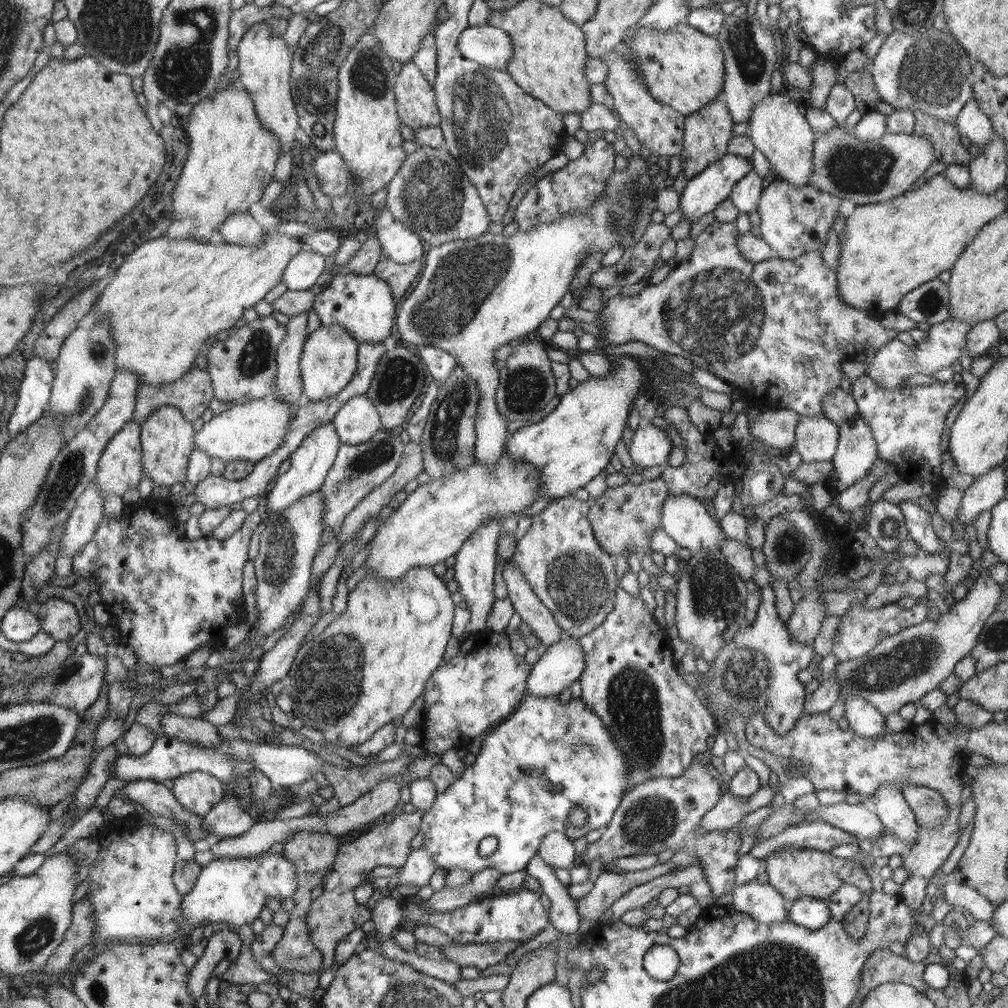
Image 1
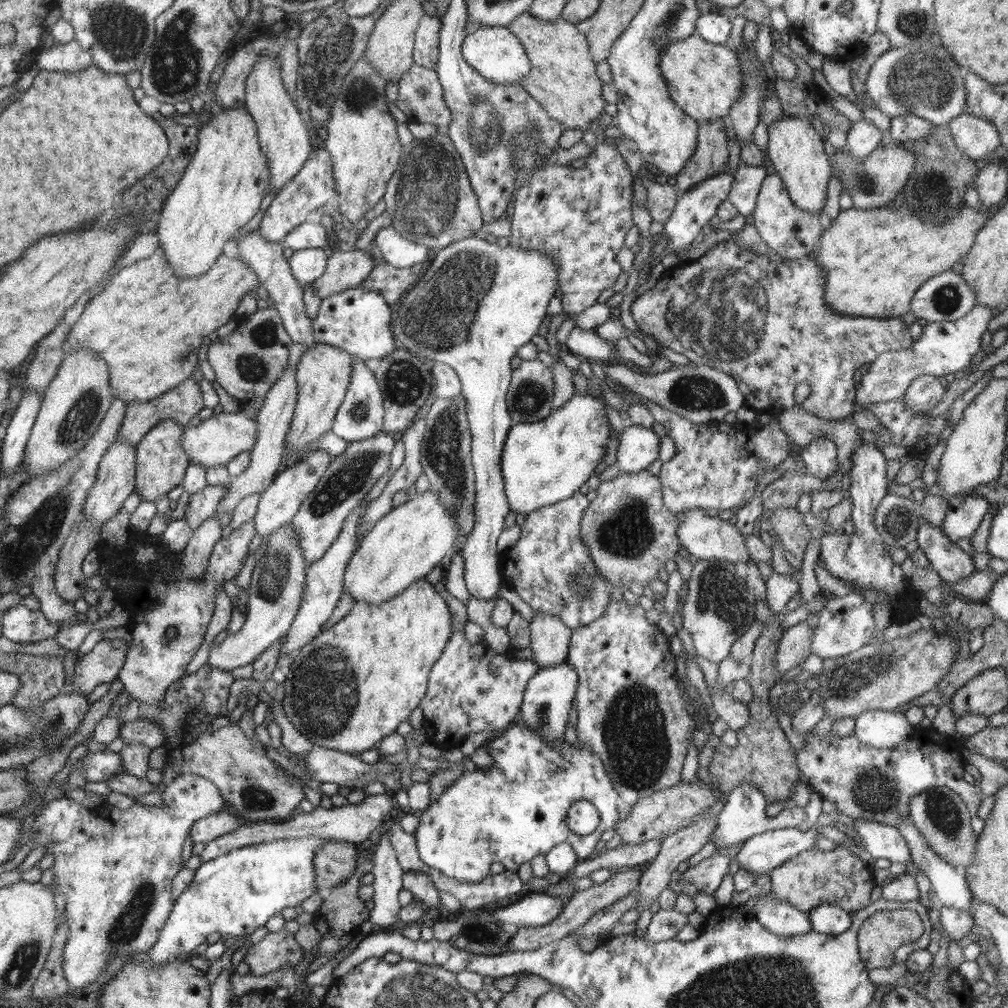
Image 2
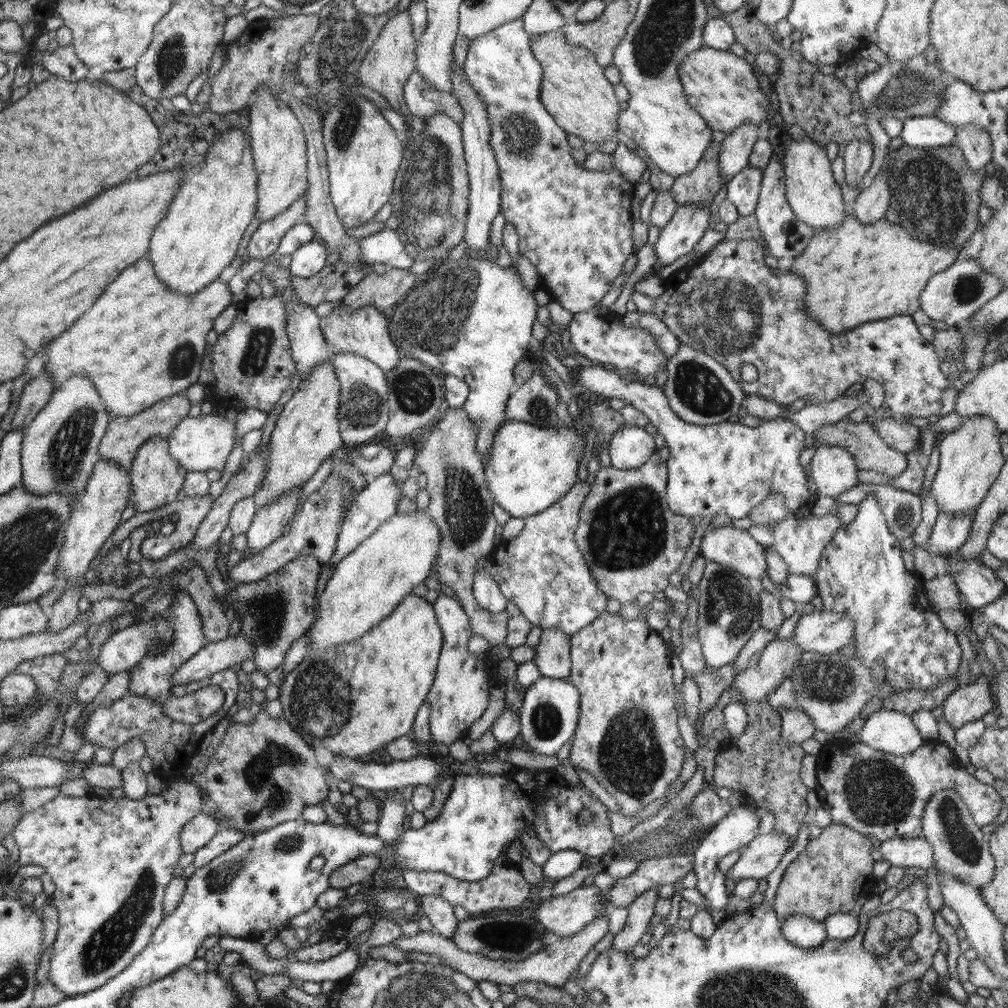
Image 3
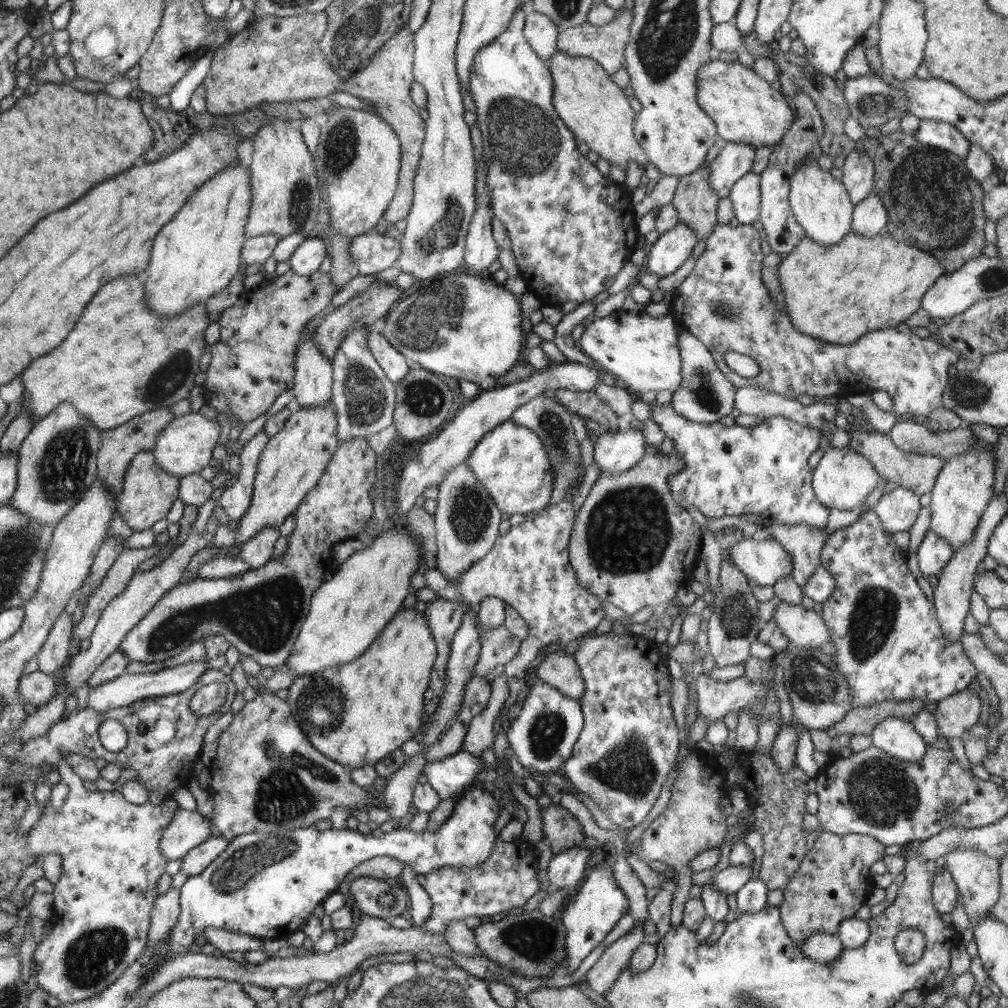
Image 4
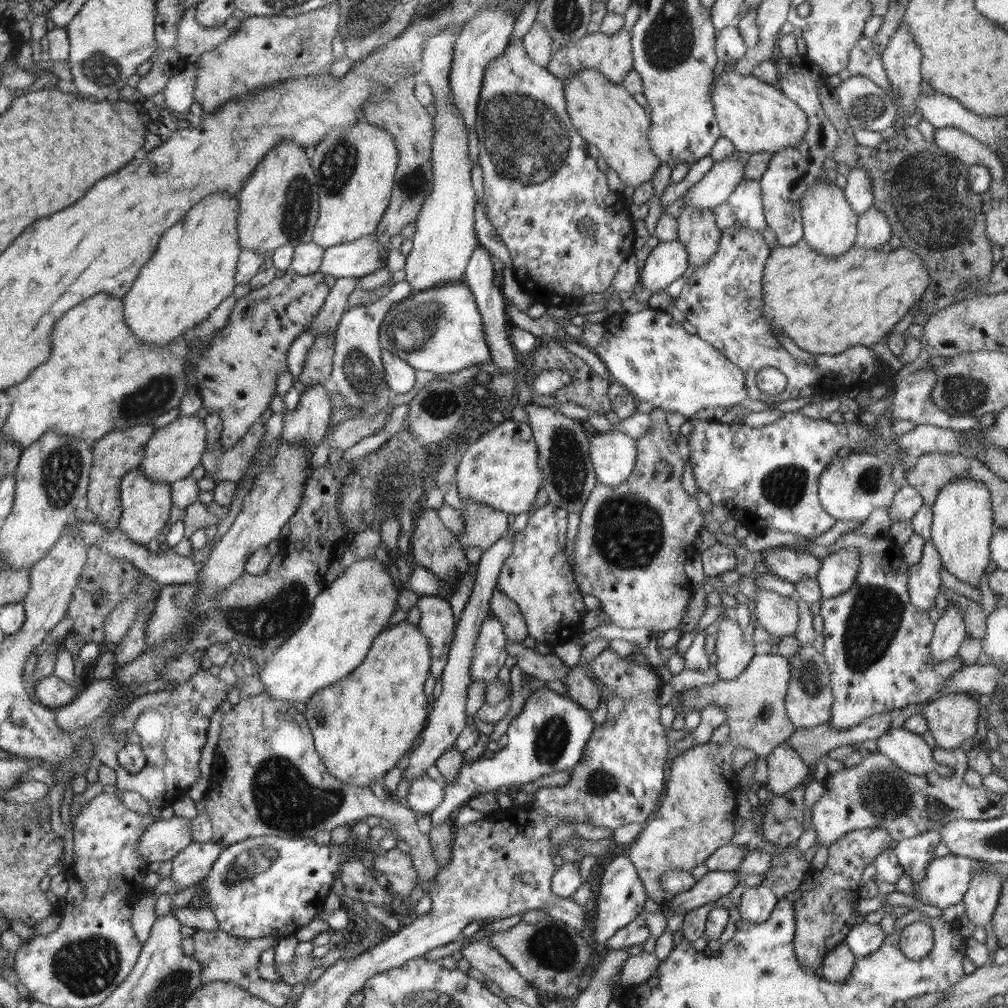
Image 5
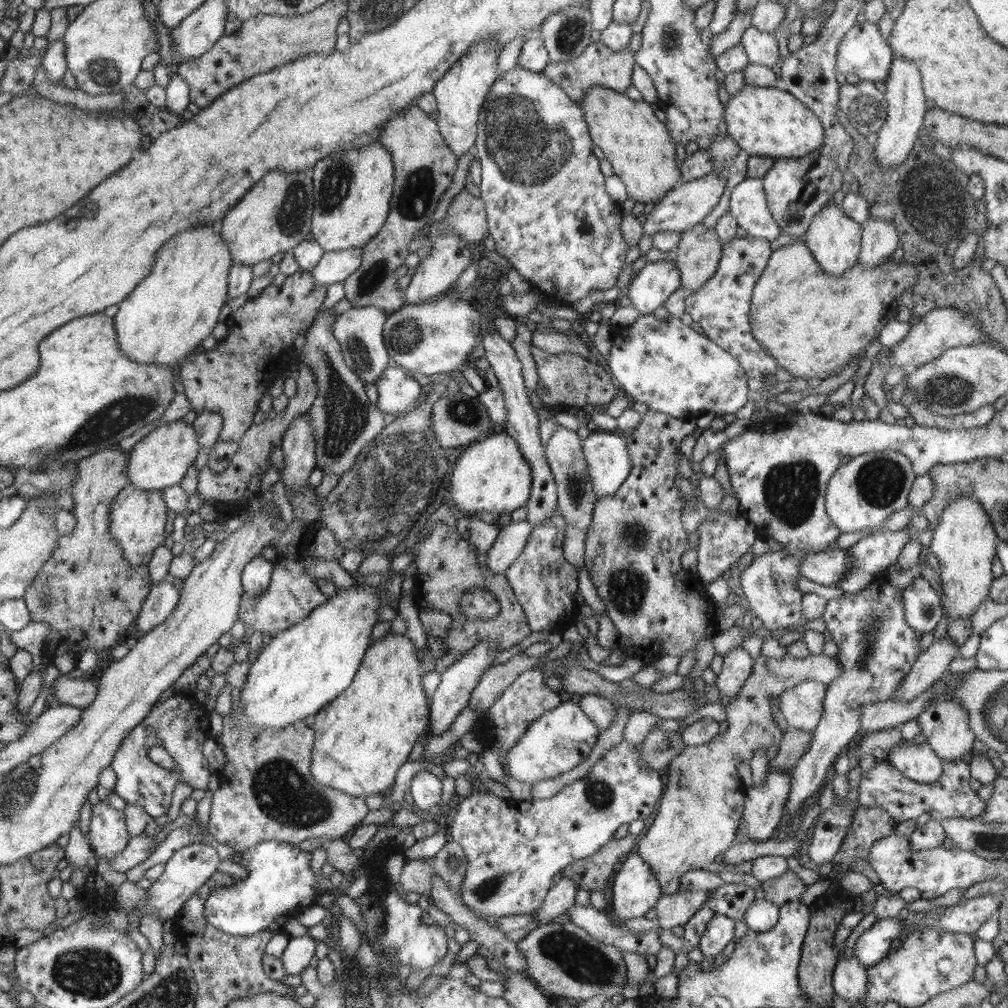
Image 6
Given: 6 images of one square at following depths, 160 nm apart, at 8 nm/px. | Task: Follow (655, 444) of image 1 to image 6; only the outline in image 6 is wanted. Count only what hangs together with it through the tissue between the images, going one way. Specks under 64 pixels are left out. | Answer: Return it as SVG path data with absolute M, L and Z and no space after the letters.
M598 429L581 443L597 500L614 496L631 471L623 435Z

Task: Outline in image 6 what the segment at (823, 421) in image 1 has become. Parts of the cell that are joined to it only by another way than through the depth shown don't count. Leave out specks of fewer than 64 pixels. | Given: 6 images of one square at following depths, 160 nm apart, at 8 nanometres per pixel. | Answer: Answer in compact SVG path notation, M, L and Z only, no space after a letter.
M897 450L868 452L842 461L827 482L825 509L841 532L882 526L888 516L904 510L916 474L907 456Z

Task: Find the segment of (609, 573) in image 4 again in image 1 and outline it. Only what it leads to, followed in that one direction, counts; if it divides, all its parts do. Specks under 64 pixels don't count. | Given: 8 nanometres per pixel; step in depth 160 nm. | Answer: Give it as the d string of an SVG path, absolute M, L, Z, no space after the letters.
M660 476L644 478L640 484L626 482L615 487L608 487L594 505L589 507L588 518L598 544L611 556L618 554L630 556L630 548L642 548L643 554L652 554L649 538L661 527L660 511L664 500L669 496L669 488Z

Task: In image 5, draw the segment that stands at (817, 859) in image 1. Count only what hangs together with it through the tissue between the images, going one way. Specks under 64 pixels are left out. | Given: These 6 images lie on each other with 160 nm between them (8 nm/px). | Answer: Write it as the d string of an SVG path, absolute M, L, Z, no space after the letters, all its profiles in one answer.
M862 828L847 833L828 846L828 857L823 869L810 868L804 880L799 884L800 899L793 902L795 912L795 930L793 932L793 947L797 961L807 971L820 974L823 958L828 950L844 942L850 929L856 923L857 908L862 899L859 892L863 886L862 873L864 869L873 864L878 855L882 855L892 845L892 839L884 828Z

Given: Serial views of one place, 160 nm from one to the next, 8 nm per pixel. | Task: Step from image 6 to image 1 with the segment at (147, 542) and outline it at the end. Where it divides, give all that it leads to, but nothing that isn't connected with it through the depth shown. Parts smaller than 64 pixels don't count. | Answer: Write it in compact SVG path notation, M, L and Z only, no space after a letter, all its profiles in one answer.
M170 405L159 406L141 422L143 471L144 475L152 479L154 486L171 487L187 480L187 464L195 448L196 431L192 425L184 418L183 413Z

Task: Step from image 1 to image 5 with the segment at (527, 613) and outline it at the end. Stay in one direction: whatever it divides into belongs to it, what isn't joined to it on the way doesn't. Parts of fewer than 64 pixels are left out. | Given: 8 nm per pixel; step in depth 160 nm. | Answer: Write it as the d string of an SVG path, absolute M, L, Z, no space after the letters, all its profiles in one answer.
M578 664L569 670L562 684L567 690L567 697L576 702L581 708L584 708L590 714L598 708L600 704L598 686L586 676Z

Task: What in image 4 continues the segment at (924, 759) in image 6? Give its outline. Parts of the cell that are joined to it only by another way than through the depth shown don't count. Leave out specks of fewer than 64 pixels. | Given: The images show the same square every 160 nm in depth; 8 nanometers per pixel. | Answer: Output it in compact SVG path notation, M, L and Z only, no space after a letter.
M886 717L871 732L872 745L893 758L906 762L920 762L928 744L903 718Z

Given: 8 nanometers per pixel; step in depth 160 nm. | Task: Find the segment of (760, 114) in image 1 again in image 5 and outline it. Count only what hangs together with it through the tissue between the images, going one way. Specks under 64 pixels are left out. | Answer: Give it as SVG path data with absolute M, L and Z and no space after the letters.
M827 181L814 183L806 189L799 202L804 228L803 240L818 254L836 258L856 245L858 216L846 200L844 191Z

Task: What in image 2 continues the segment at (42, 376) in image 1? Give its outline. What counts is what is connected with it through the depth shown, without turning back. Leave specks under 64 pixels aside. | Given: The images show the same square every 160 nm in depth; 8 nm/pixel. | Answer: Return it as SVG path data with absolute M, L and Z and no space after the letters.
M25 388L16 412L12 415L11 422L8 423L1 448L1 468L2 472L8 473L11 477L16 467L22 463L41 402L38 392Z

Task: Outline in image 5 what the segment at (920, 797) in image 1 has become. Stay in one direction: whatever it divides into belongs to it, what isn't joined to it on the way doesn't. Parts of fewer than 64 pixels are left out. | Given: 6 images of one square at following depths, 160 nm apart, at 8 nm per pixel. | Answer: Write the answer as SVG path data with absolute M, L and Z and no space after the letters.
M976 871L970 879L963 902L966 908L964 916L968 917L972 926L983 928L986 932L986 946L990 958L998 947L993 933L993 914L998 906L1001 893L1001 878L994 871Z

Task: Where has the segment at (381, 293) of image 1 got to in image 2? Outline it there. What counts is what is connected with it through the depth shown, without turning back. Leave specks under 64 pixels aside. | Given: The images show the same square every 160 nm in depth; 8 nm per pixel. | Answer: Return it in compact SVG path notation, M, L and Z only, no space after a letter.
M362 287L348 288L321 299L318 314L313 318L313 337L316 343L340 348L352 358L358 357L364 362L379 361L395 350L391 314L389 304L378 292Z

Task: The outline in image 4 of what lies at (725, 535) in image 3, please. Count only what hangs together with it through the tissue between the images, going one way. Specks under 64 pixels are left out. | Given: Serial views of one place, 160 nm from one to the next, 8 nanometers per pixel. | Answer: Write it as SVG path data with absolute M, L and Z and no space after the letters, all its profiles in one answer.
M744 539L732 545L729 560L755 585L773 586L782 577L790 577L792 557L778 540Z

